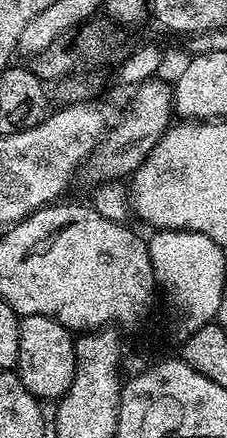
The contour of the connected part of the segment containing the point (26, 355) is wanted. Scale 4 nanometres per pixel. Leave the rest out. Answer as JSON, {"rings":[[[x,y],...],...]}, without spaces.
{"rings":[[[52,315],[21,316],[18,336],[20,349],[16,373],[24,389],[28,389],[28,393],[32,393],[39,401],[61,399],[72,385],[75,336]]]}

